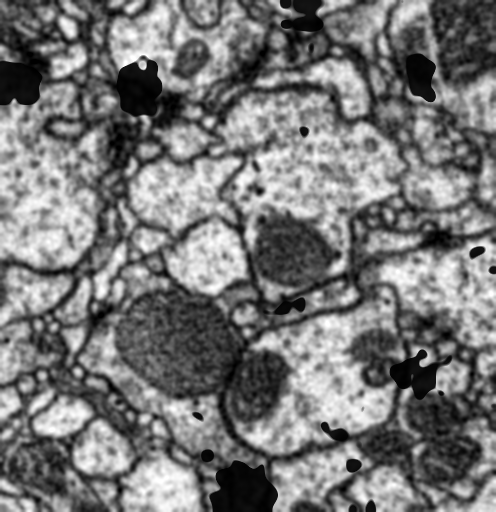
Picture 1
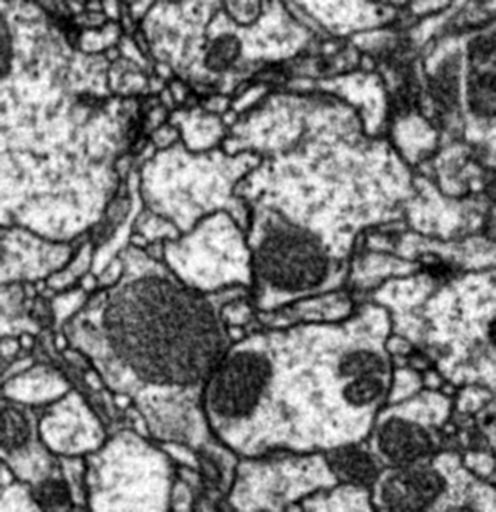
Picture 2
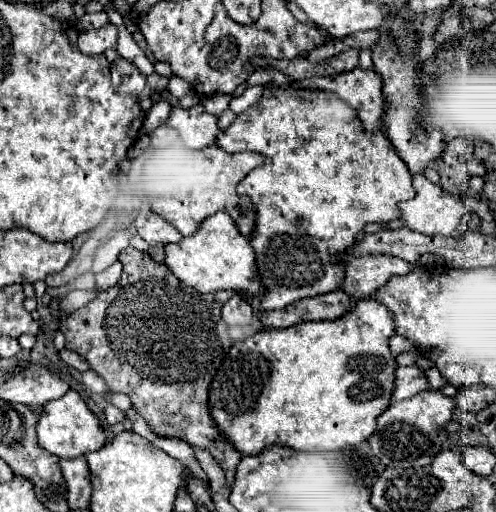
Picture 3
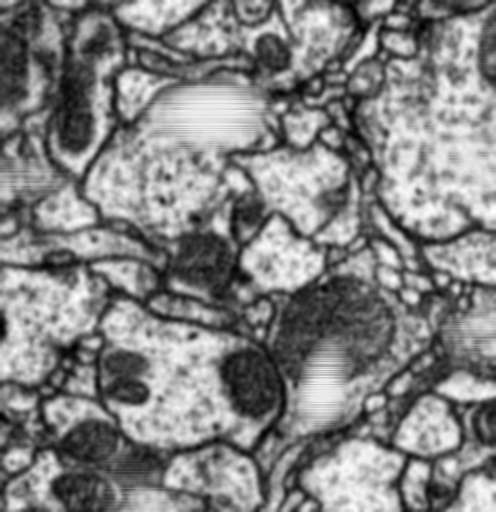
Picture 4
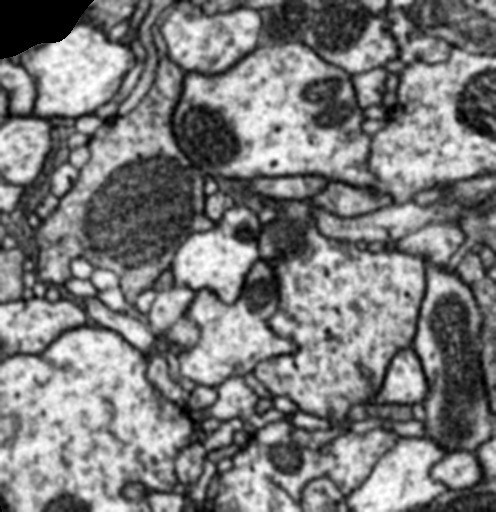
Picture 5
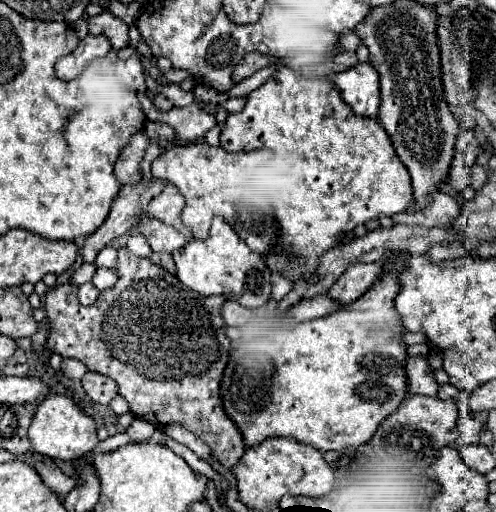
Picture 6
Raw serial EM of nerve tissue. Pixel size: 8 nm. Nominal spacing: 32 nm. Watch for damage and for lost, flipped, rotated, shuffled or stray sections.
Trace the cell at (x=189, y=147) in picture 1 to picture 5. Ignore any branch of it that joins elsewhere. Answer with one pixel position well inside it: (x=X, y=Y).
(x=235, y=399)

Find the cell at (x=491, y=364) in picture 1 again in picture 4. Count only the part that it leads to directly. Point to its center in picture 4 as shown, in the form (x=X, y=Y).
(x=15, y=398)

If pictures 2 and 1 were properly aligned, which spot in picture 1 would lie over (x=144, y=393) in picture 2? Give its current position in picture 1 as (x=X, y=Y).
(x=167, y=408)

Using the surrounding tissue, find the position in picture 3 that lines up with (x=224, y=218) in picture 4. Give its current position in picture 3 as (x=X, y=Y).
(x=271, y=218)

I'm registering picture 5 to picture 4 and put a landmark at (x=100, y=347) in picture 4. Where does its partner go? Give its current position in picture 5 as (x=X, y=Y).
(x=359, y=124)

